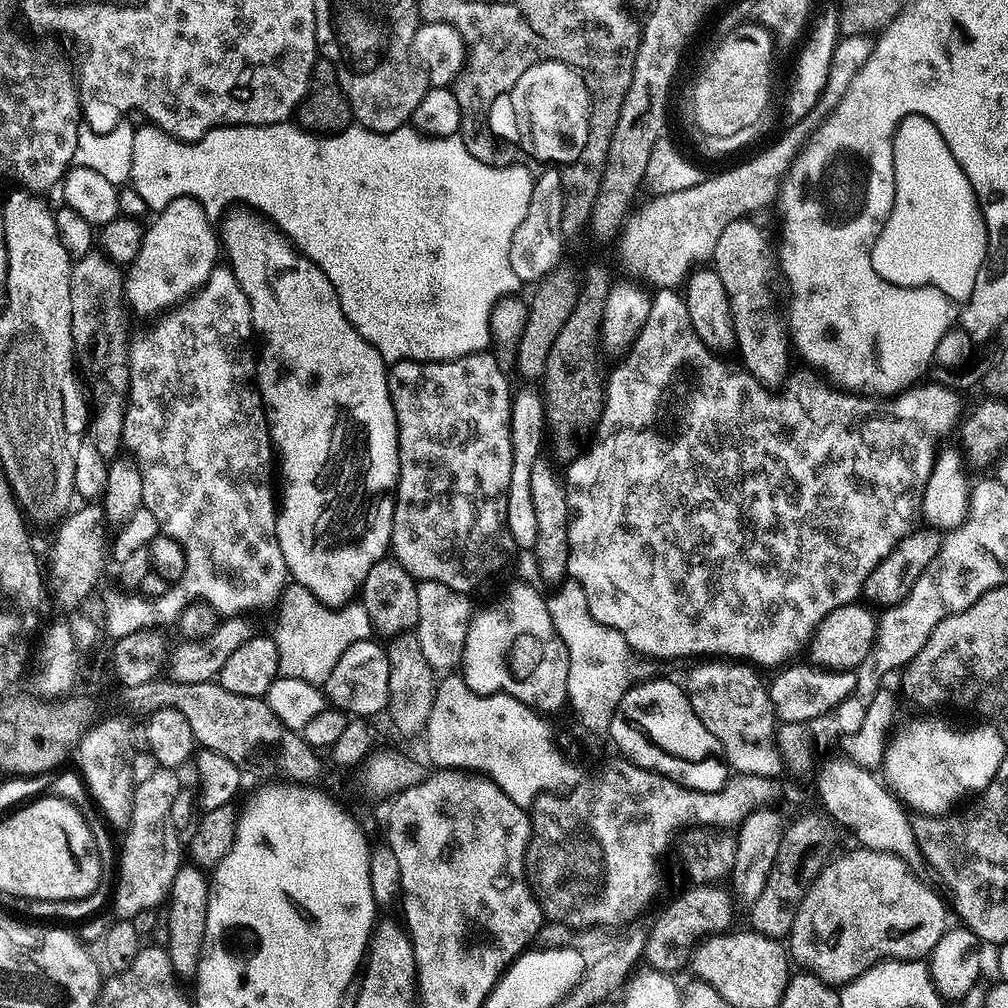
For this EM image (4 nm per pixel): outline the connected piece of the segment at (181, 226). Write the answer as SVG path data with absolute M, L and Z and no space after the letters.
M189 196L178 198L174 202L167 204L167 206L160 212L155 213L154 219L156 219L156 221L154 221L152 225L147 225L147 227L144 228L142 246L138 250L136 257L132 259L132 263L127 265L126 275L124 277L124 295L126 297L127 307L131 309L131 311L133 308L133 310L140 316L152 316L155 312L158 312L157 314L164 314L183 304L185 300L191 297L192 293L200 290L201 286L208 280L208 276L211 274L213 268L217 267L218 264L218 260L216 260L216 248L218 252L218 232L217 229L216 232L212 229L213 221L209 218L206 214L206 210L198 203L197 200L190 198Z

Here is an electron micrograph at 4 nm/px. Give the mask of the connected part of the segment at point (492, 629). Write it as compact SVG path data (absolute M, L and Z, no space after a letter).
M516 584L501 600L494 601L485 612L477 611L473 615L464 647L462 675L464 681L476 692L484 695L504 692L518 702L540 710L544 704L544 696L567 697L567 664L567 646L563 638L555 632L545 593L540 593L534 585Z

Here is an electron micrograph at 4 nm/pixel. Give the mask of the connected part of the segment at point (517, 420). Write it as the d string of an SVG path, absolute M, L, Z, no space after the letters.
M539 391L519 392L512 397L510 410L510 430L512 431L512 465L510 466L510 486L506 502L506 527L512 535L512 543L517 549L535 549L538 538L538 517L534 514L533 499L530 498L530 470L536 459L542 455L540 442L544 438L546 426L546 405Z

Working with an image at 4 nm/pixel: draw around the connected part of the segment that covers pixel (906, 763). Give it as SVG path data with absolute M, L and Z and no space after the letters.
M916 720L913 724L906 725L900 733L897 731L889 739L888 747L884 749L882 776L887 787L909 809L914 808L912 810L915 813L928 816L947 813L955 805L952 803L962 799L967 792L983 792L986 785L998 774L998 766L1002 766L1002 758L1006 754L1006 741L995 726L980 727L984 728L951 728L940 720Z

